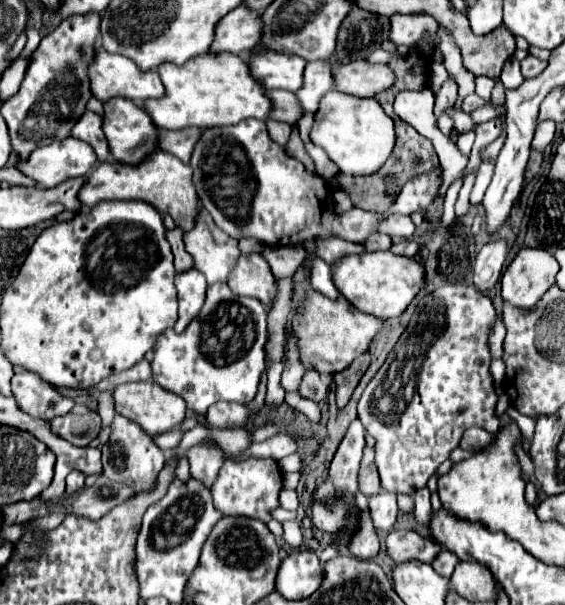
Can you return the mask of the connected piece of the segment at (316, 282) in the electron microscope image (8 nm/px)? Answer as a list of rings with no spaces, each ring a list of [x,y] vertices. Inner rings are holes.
[[[313,259],[311,261],[311,273],[309,273],[309,283],[315,291],[323,293],[329,299],[337,299],[339,291],[335,291],[335,285],[331,283],[331,269],[325,261]]]

